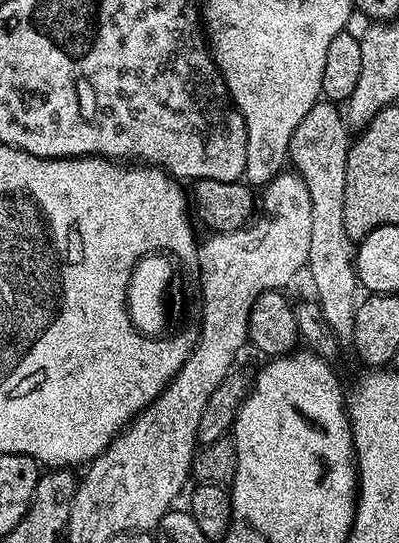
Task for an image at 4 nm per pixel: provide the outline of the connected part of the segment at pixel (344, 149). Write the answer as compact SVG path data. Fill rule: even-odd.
M318 102L311 110L307 110L307 118L295 126L295 134L291 134L288 163L292 171L298 172L307 182L307 194L311 194L311 250L307 273L313 279L313 288L317 305L323 310L323 318L327 326L331 326L333 335L338 341L349 342L353 338L355 313L359 303L359 281L355 267L355 248L351 243L347 230L343 226L343 190L345 189L345 171L347 170L347 154L351 143L350 129L342 109L333 102Z

